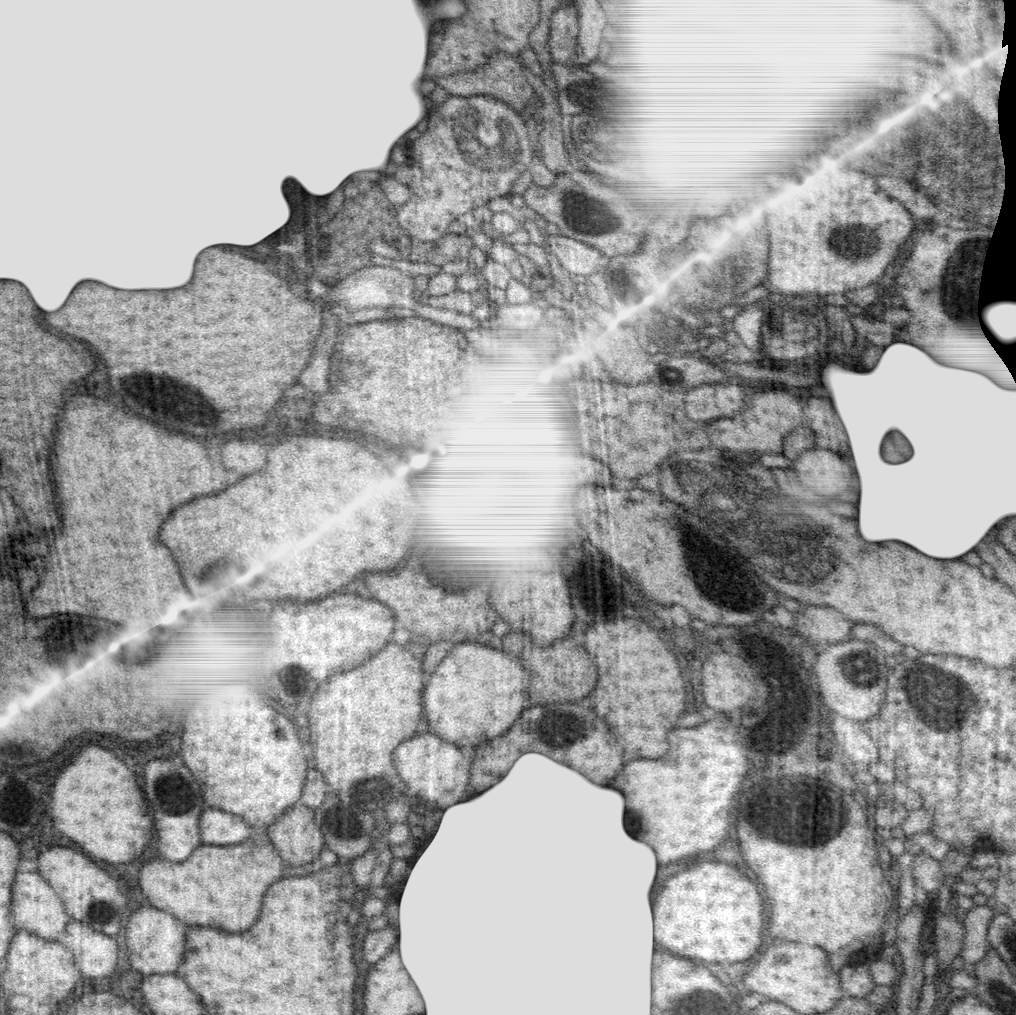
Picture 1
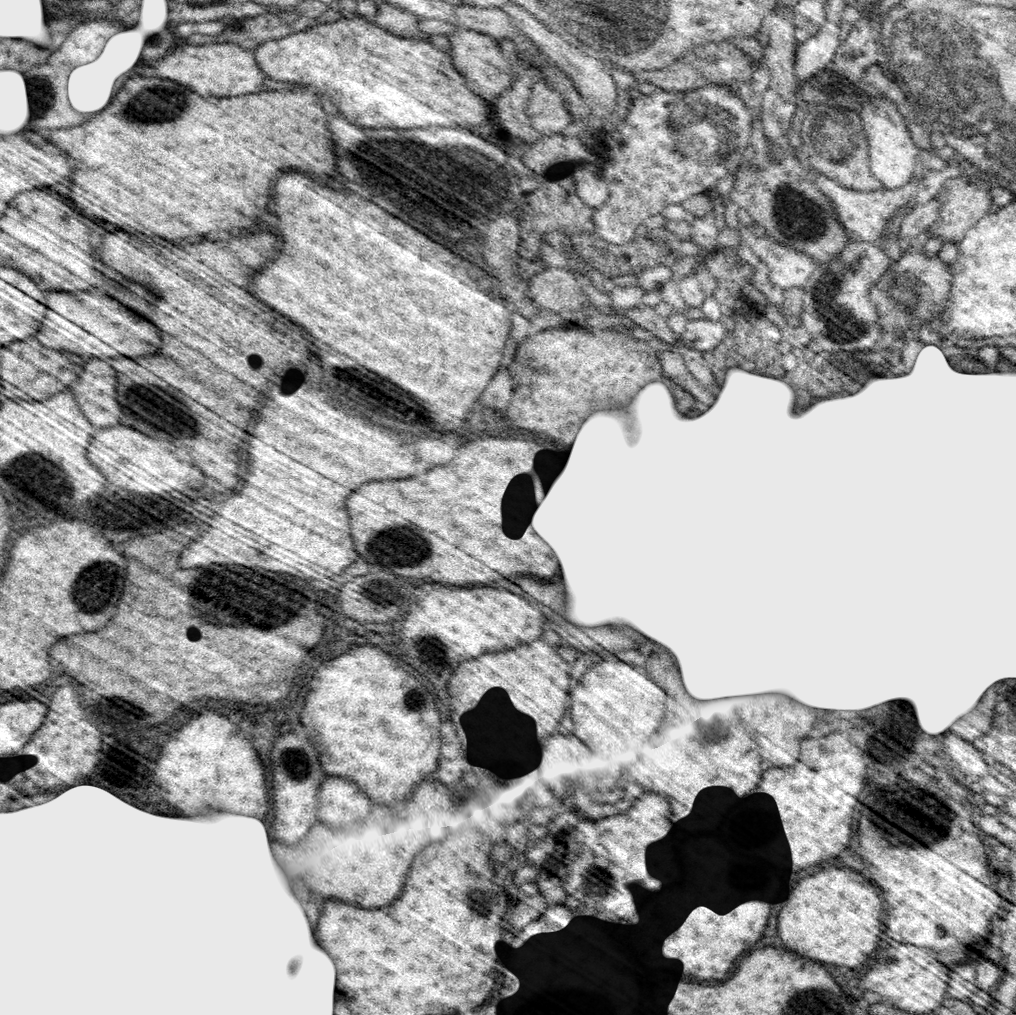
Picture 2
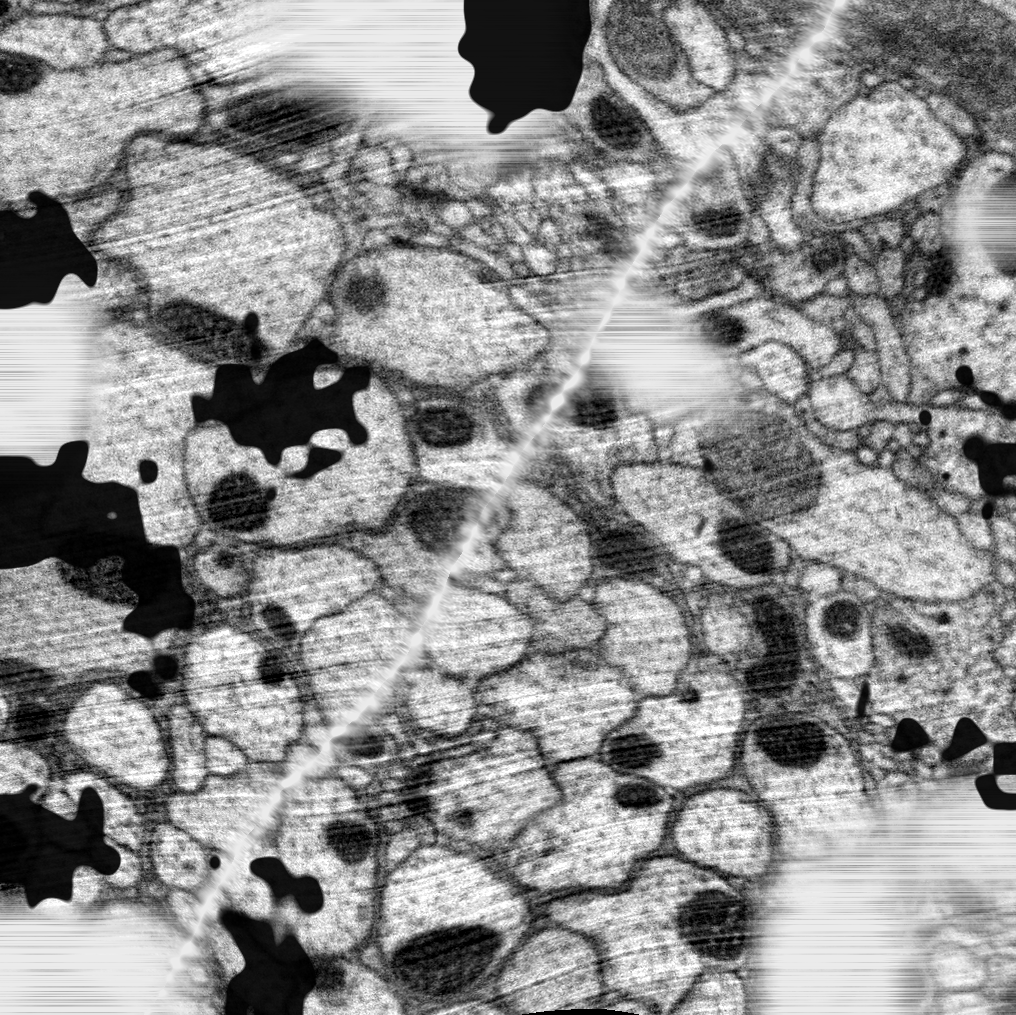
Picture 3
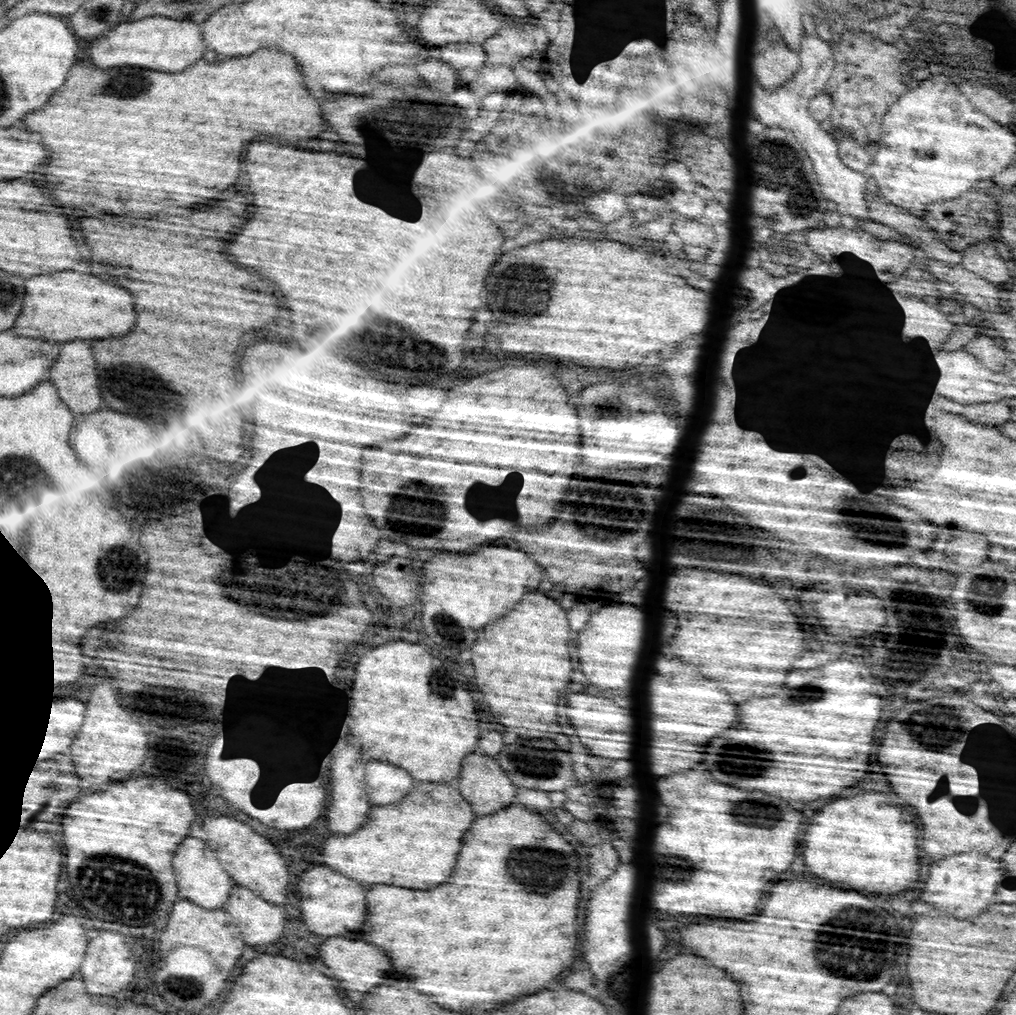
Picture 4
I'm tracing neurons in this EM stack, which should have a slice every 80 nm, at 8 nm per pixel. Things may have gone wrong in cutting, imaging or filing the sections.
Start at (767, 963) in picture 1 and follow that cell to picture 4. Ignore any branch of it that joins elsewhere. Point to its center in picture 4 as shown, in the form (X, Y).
(963, 886)

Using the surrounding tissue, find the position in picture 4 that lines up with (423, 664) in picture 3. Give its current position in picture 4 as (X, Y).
(580, 684)

